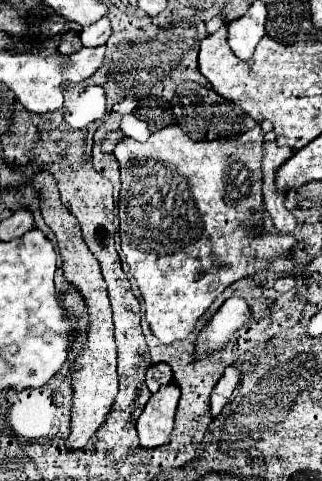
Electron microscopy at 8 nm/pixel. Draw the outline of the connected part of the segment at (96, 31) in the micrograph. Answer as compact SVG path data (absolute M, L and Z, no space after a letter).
M100 18L98 22L90 24L90 26L84 26L82 32L80 32L80 40L82 40L82 46L102 46L106 44L106 40L110 38L110 20L108 18Z

